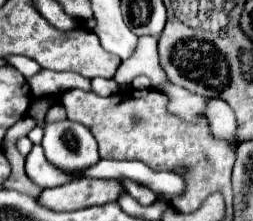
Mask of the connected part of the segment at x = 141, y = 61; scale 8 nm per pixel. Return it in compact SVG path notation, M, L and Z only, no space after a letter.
M140 37L138 39L138 47L134 51L134 55L126 61L122 61L122 65L118 67L118 83L130 83L136 75L146 75L152 81L152 87L162 85L166 79L166 73L160 67L158 61L158 51L156 51L156 37Z

